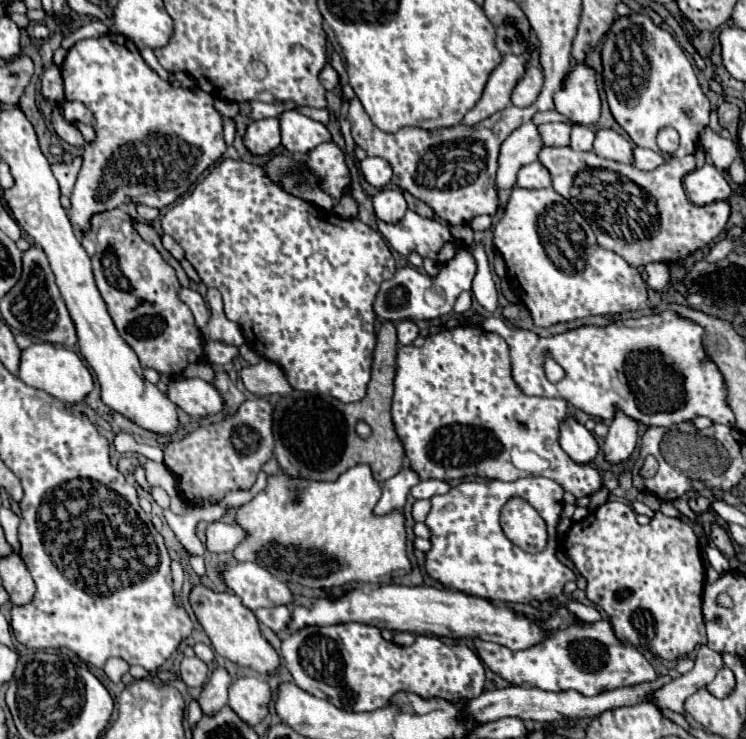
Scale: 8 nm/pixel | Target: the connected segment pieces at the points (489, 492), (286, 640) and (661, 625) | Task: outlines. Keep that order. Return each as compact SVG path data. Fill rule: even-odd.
M526 476L514 482L462 482L442 496L434 496L426 524L432 532L432 548L426 552L428 574L452 590L496 598L502 602L538 602L558 598L574 572L556 558L556 526L562 512L564 490L554 480ZM512 497L526 500L548 526L548 546L538 554L528 554L510 544L500 528L500 510Z
M354 622L328 626L328 628L310 626L310 628L302 628L296 634L288 634L282 638L280 656L298 688L306 690L316 698L324 698L334 706L338 706L340 710L348 710L348 712L374 712L386 708L392 696L398 692L412 692L424 700L442 698L456 704L460 700L470 700L480 696L486 680L480 658L464 644L448 646L436 636L416 636L416 642L412 646L398 646L394 642L384 640L378 628L366 624L354 624Z
M608 500L598 510L590 512L584 520L572 524L564 548L566 556L588 582L588 600L604 608L618 638L624 638L624 642L632 646L644 646L664 660L678 660L706 644L706 628L700 602L704 588L704 562L700 556L698 538L686 522L680 518L668 518L658 512L650 524L640 526L636 522L636 512L630 506Z

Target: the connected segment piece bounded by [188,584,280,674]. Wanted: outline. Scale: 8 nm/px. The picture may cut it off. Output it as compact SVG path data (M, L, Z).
M196 584L188 596L188 602L198 618L198 622L202 624L204 632L208 634L214 650L232 660L234 664L242 666L242 668L254 668L260 674L270 674L276 672L280 660L276 650L264 640L260 628L258 628L258 620L252 614L252 610L248 610L246 606L242 606L240 598L232 592L216 592L206 588L204 584Z

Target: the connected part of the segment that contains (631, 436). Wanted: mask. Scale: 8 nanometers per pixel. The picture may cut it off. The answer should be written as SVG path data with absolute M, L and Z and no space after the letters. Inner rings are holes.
M616 406L614 418L610 422L610 432L604 442L606 460L614 464L624 462L634 452L636 440L638 440L638 422L620 412L620 408Z

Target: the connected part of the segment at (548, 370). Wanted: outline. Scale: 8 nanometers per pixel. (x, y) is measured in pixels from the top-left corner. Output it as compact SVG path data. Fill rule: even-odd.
M546 355L544 369L548 380L562 380L564 378L564 370L552 360L550 355Z

